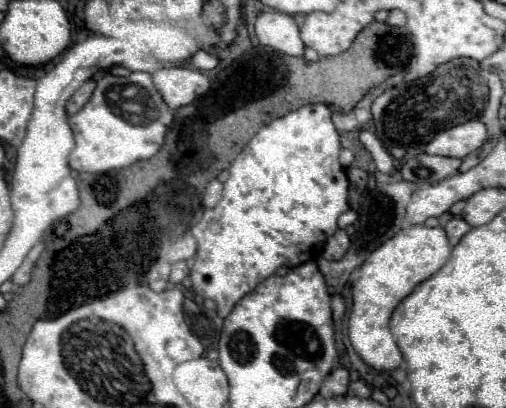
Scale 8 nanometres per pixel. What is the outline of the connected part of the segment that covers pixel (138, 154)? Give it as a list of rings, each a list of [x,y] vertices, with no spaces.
[[[132,72],[128,78],[118,78],[118,76],[112,76],[112,74],[104,74],[96,82],[96,90],[92,92],[92,98],[84,104],[84,108],[68,118],[68,124],[70,124],[72,134],[74,134],[74,140],[76,140],[76,146],[74,146],[72,154],[70,154],[70,166],[74,170],[78,170],[78,172],[104,174],[108,170],[126,168],[126,166],[130,166],[130,164],[134,164],[138,160],[144,160],[144,158],[154,156],[160,150],[160,146],[164,142],[164,136],[166,136],[166,130],[170,128],[170,124],[174,120],[172,110],[160,98],[160,118],[158,120],[154,120],[148,126],[118,128],[114,124],[114,122],[118,122],[118,116],[112,112],[112,108],[108,106],[106,98],[104,98],[108,86],[112,86],[116,82],[132,82],[132,84],[138,84],[144,90],[150,90],[150,96],[152,98],[160,98],[160,94],[158,94],[158,90],[156,90],[156,86],[152,82],[152,76],[148,72]]]

